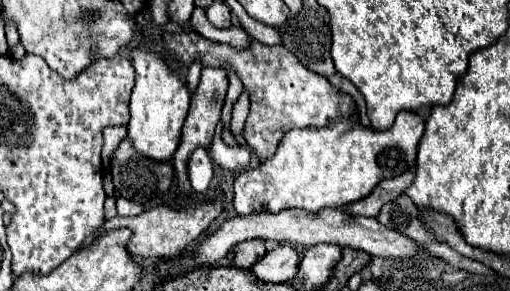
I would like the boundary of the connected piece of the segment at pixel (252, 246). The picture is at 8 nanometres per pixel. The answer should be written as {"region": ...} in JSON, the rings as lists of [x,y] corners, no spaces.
{"region":[[[249,240],[235,246],[235,266],[249,268],[259,258],[263,258],[263,240]]]}

